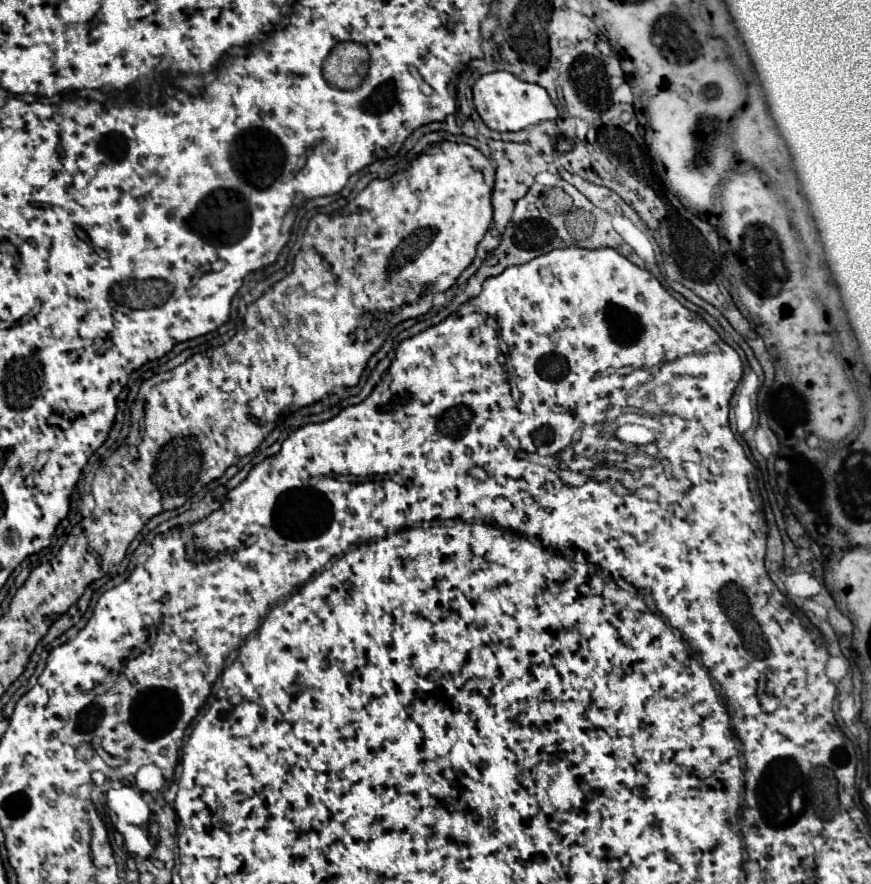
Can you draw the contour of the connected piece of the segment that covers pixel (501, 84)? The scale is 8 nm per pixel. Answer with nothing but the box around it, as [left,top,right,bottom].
[473,71,559,131]

